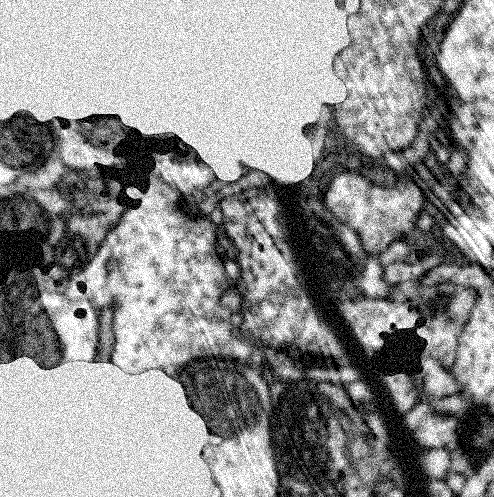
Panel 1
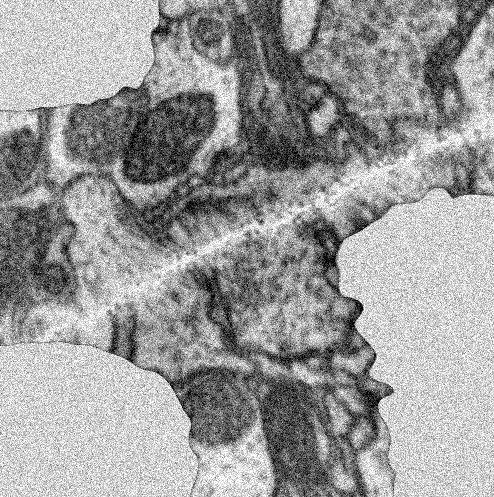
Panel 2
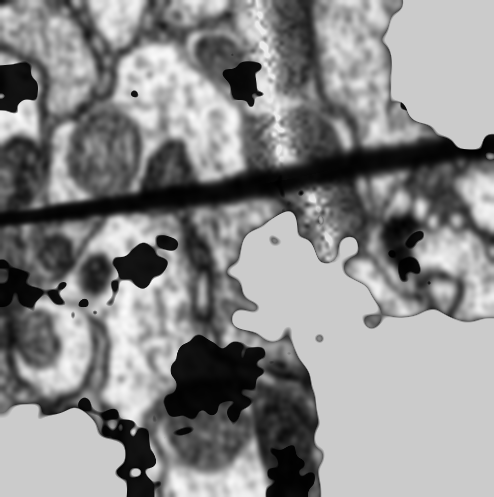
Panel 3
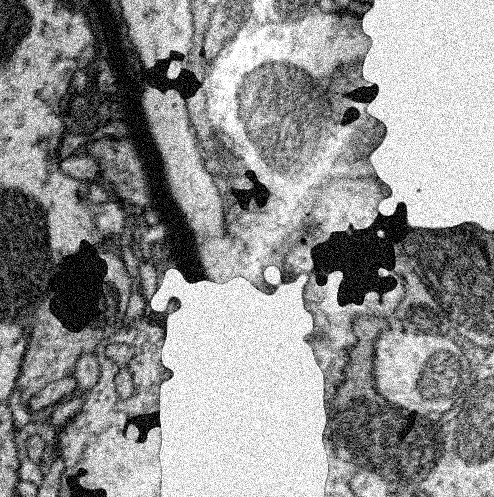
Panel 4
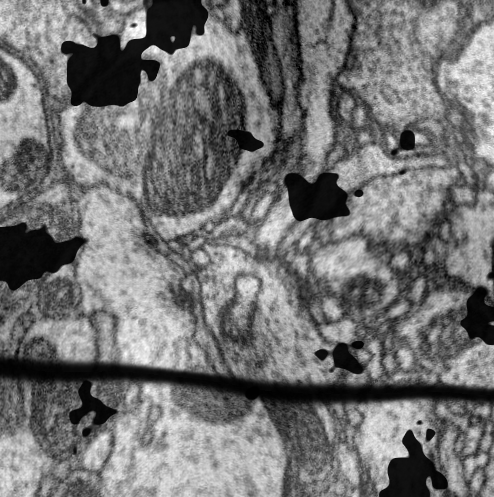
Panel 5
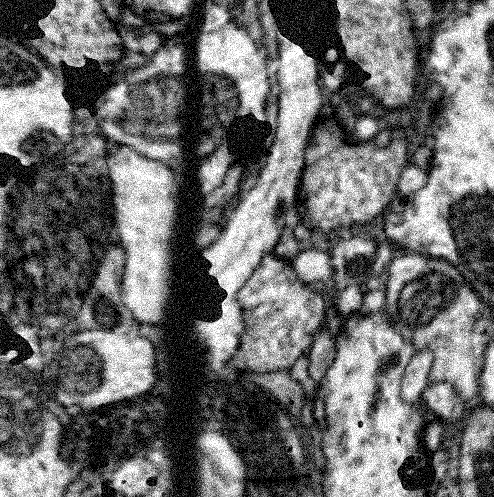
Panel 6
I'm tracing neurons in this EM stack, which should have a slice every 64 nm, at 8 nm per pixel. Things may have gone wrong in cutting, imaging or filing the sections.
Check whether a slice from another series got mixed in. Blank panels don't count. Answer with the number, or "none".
none

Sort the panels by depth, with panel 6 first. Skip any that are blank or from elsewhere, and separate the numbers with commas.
6, 4, 5, 2, 1, 3

